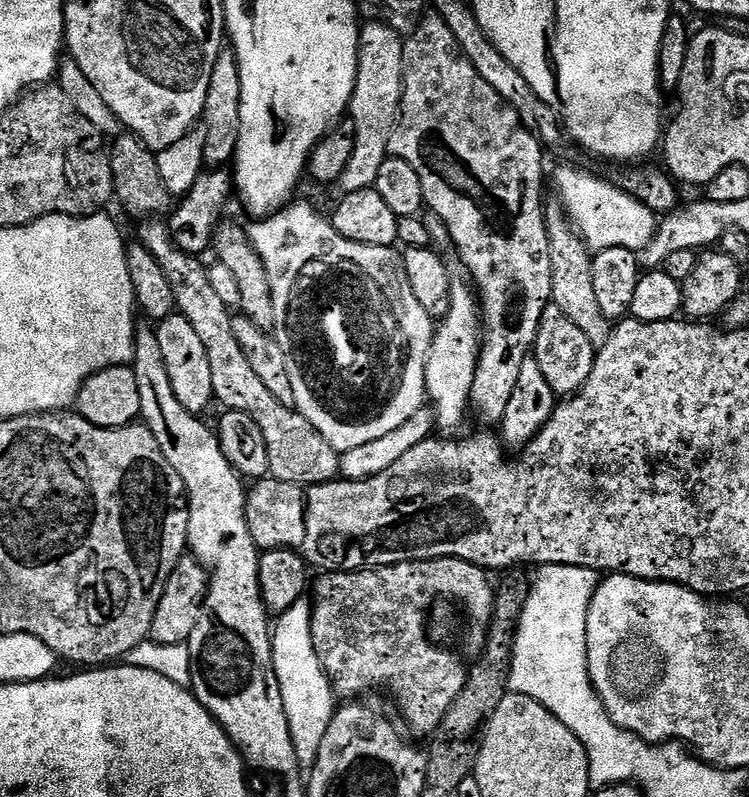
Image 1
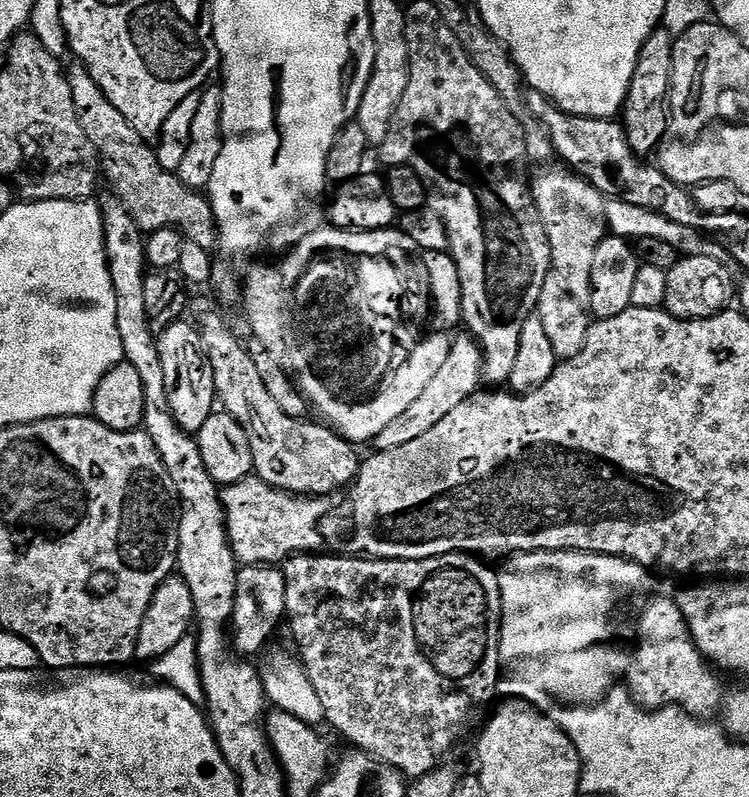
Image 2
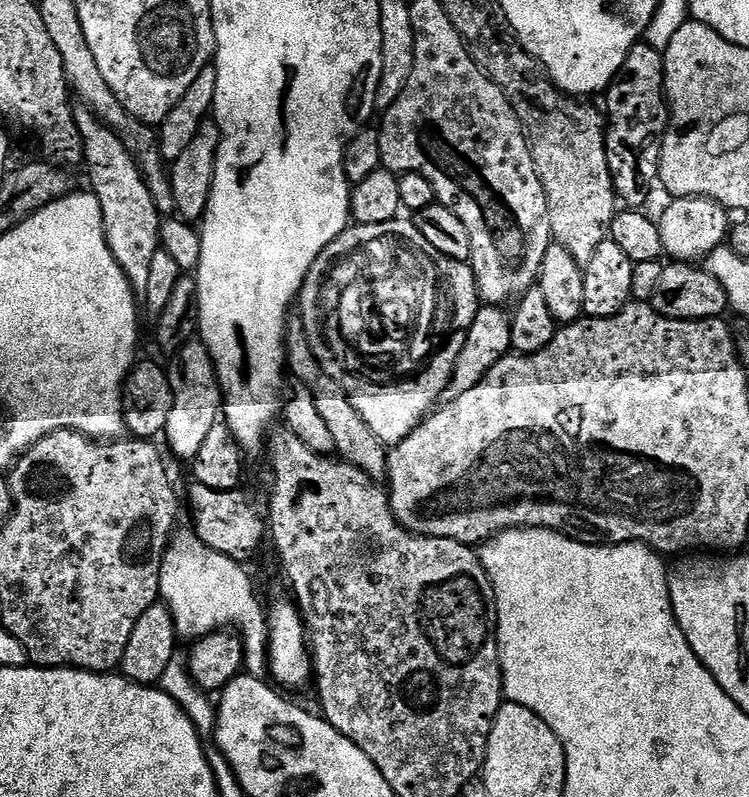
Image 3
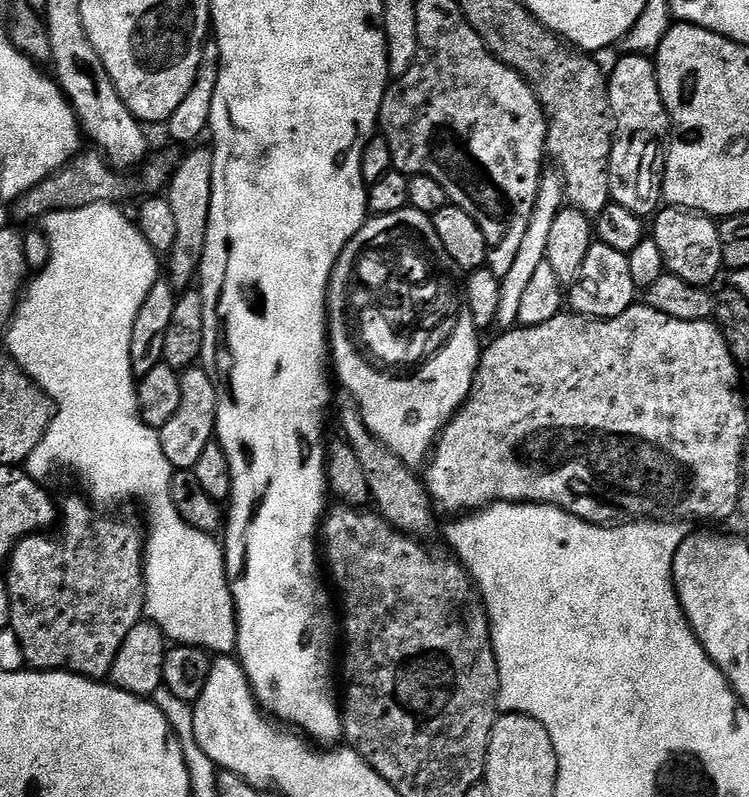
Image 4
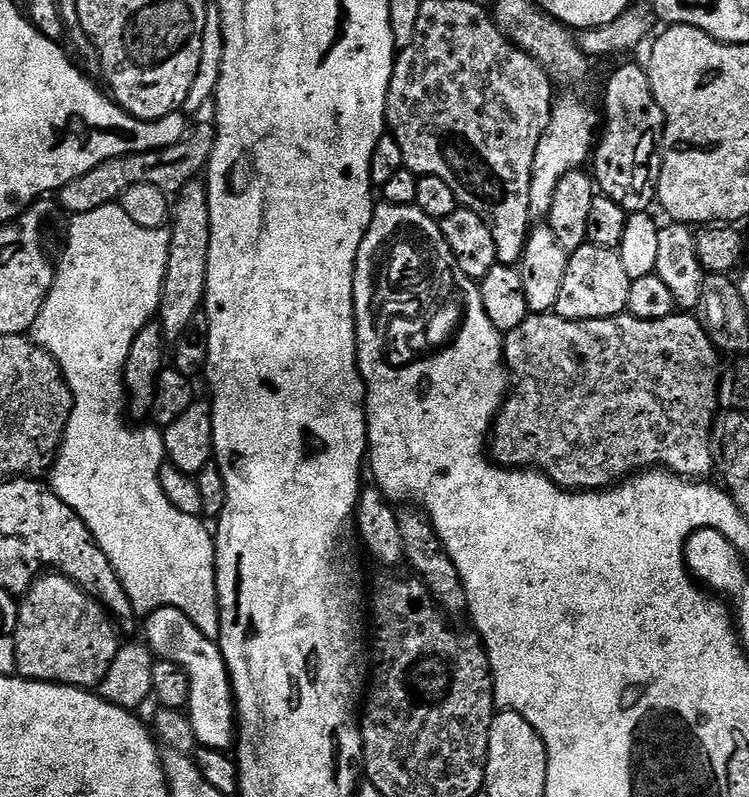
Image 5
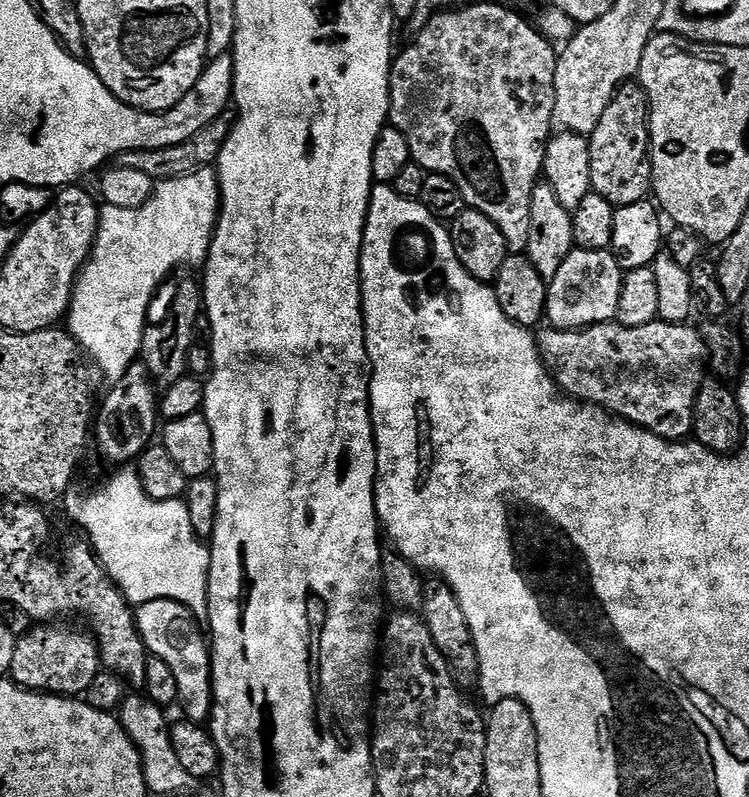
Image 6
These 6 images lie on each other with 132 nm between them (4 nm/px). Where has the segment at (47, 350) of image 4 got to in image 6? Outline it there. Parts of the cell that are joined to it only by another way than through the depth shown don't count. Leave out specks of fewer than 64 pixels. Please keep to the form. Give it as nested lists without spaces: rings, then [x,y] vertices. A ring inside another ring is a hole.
[[[209,166],[206,168],[197,168],[196,171],[179,176],[173,180],[159,181],[153,187],[152,197],[150,202],[146,202],[146,206],[142,206],[138,210],[118,210],[118,206],[104,206],[100,210],[100,225],[96,231],[96,241],[92,243],[92,254],[88,261],[80,269],[80,274],[76,278],[76,289],[72,292],[72,307],[68,309],[66,317],[67,327],[70,329],[72,336],[77,340],[84,349],[87,359],[98,369],[100,367],[99,375],[105,376],[108,382],[115,382],[122,378],[122,374],[126,374],[126,370],[137,363],[138,360],[138,346],[144,337],[144,329],[149,323],[148,307],[152,304],[152,295],[160,288],[160,283],[163,282],[164,276],[171,274],[175,268],[180,268],[183,264],[196,264],[196,266],[203,265],[204,261],[208,259],[208,251],[212,245],[212,237],[216,234],[216,222],[220,214],[220,180],[216,176],[215,167]],[[124,466],[84,497],[69,495],[68,512],[84,527],[83,535],[90,541],[93,552],[110,574],[110,578],[124,591],[124,597],[134,606],[150,601],[172,600],[186,605],[193,616],[201,621],[208,618],[208,571],[212,553],[209,545],[194,534],[190,526],[187,503],[179,500],[155,500],[142,490],[140,476],[135,467]]]

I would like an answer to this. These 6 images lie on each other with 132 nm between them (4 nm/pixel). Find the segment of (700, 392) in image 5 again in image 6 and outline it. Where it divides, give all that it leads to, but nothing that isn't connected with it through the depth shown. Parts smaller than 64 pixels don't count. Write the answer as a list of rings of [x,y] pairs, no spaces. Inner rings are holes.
[[[615,322],[607,324],[592,324],[588,328],[553,328],[545,327],[544,333],[539,333],[538,347],[540,358],[544,361],[548,371],[552,373],[552,379],[556,381],[556,387],[560,389],[565,397],[587,402],[590,404],[599,404],[606,412],[611,412],[613,416],[618,416],[622,420],[629,420],[631,424],[636,424],[639,428],[644,428],[648,432],[658,434],[667,440],[687,441],[692,436],[692,423],[694,422],[694,408],[698,398],[698,390],[703,386],[706,379],[706,353],[703,340],[699,331],[688,324],[665,324],[657,322],[647,324],[646,326],[634,326],[627,328]]]

